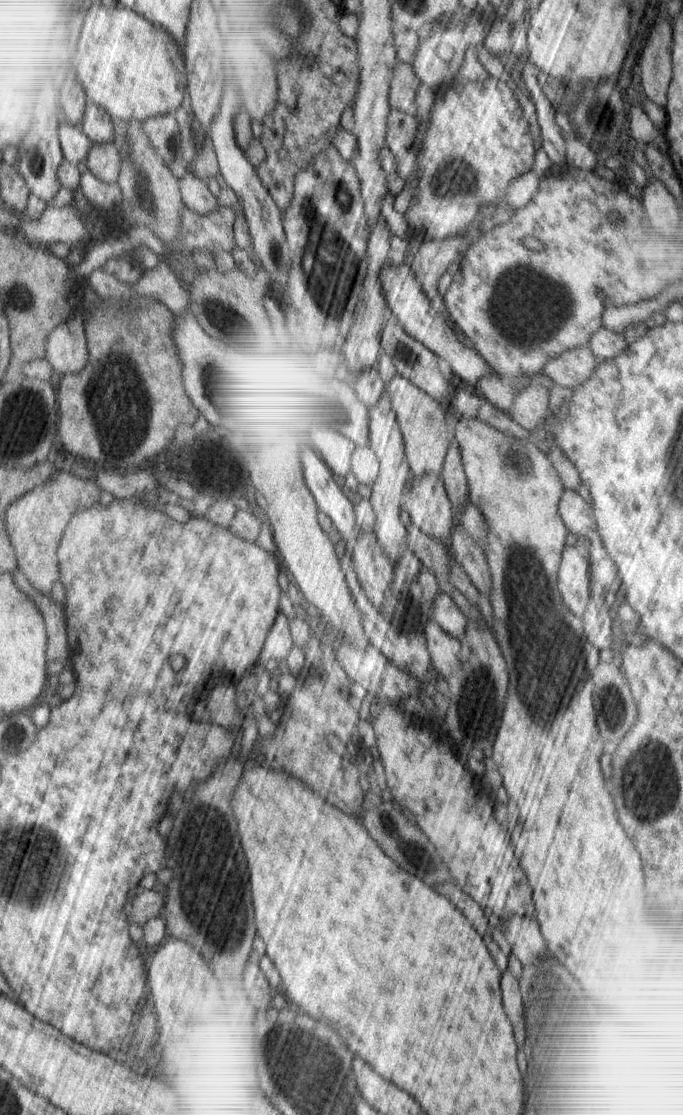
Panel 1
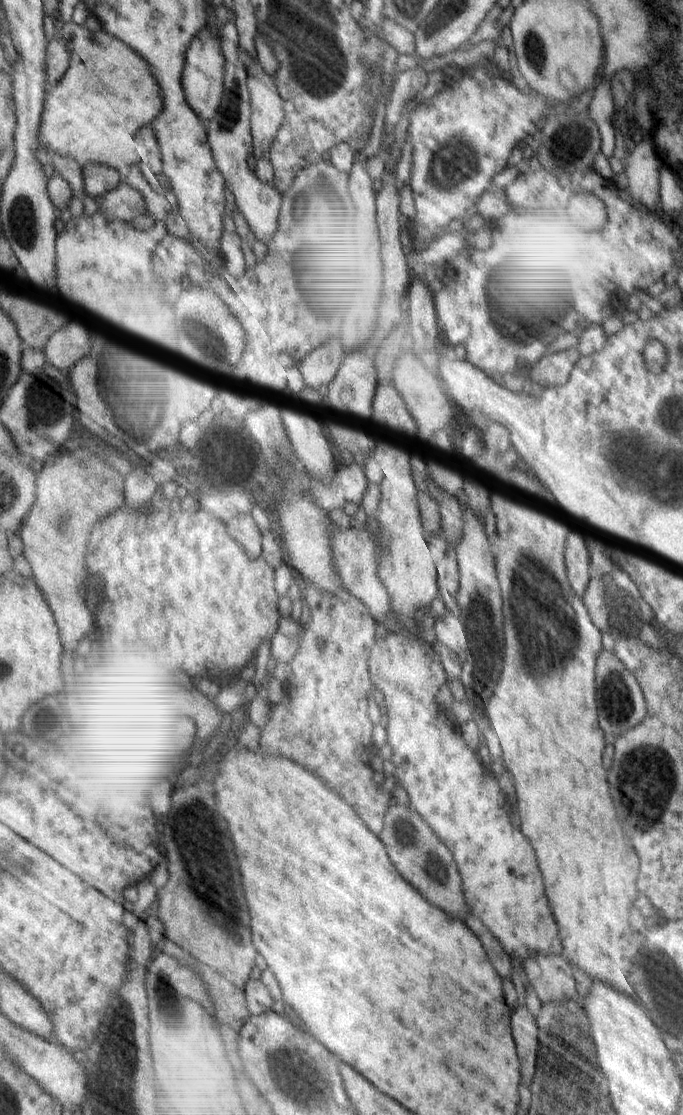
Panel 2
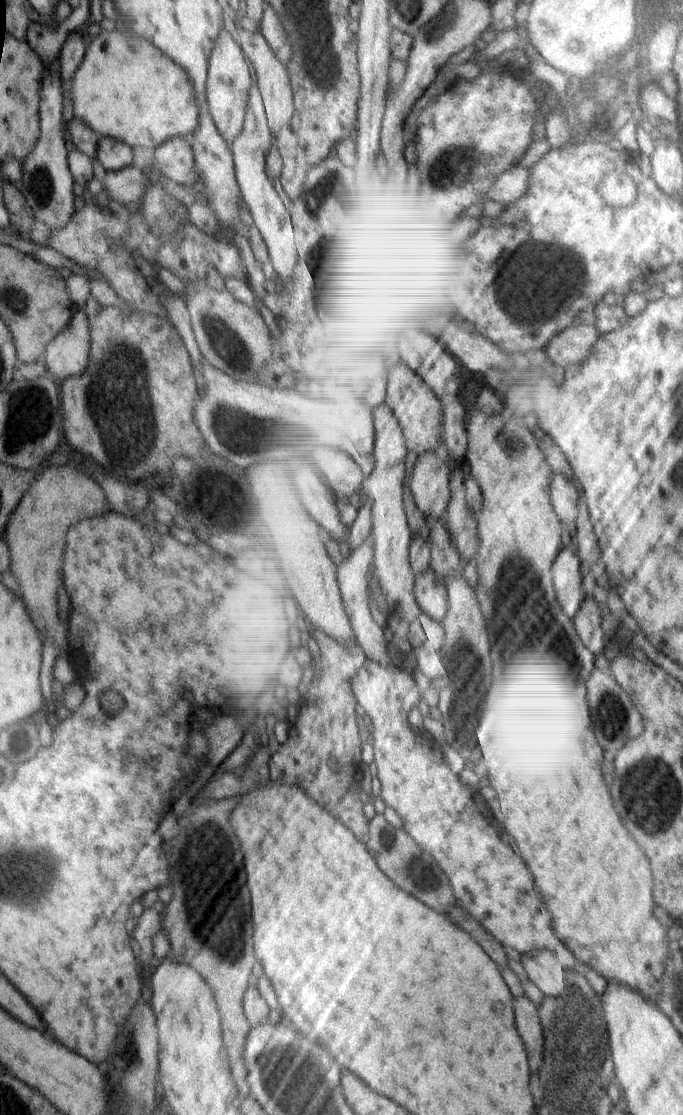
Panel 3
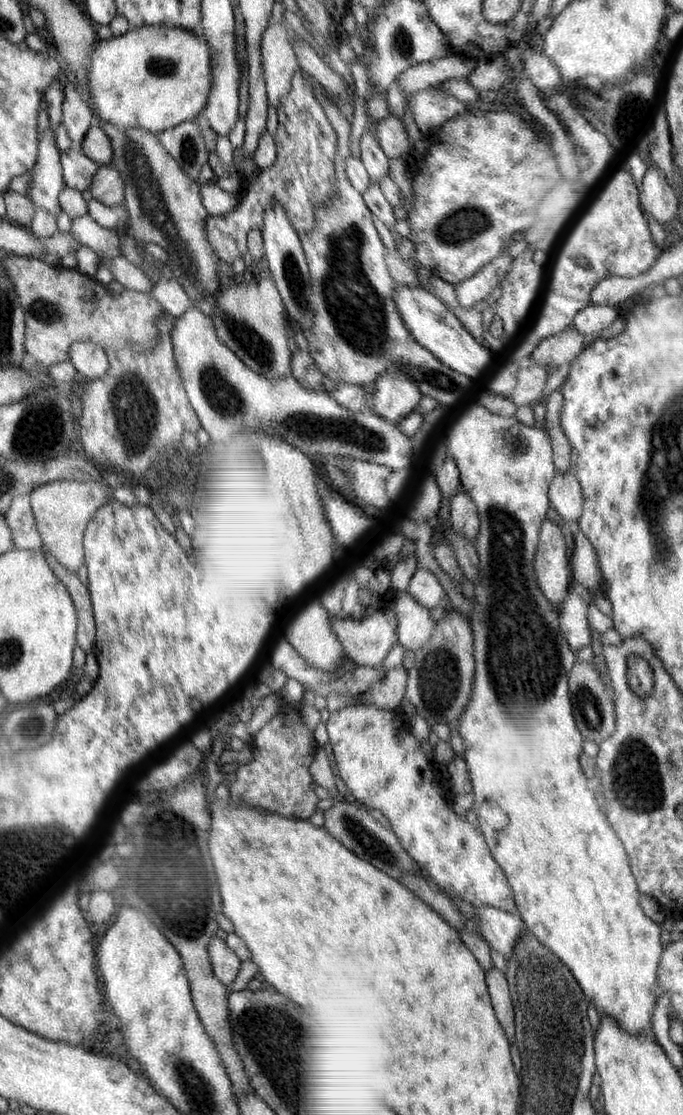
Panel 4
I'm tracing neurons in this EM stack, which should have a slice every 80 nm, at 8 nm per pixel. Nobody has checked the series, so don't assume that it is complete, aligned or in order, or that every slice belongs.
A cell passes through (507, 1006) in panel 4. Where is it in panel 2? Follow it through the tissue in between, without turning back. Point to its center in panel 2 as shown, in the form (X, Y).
(524, 1028)

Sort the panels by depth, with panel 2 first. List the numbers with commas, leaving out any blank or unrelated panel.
2, 3, 1, 4

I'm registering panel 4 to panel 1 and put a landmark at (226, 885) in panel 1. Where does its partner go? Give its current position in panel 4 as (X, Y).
(188, 876)

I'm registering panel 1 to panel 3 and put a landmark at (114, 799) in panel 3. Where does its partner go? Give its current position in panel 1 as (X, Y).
(109, 782)

